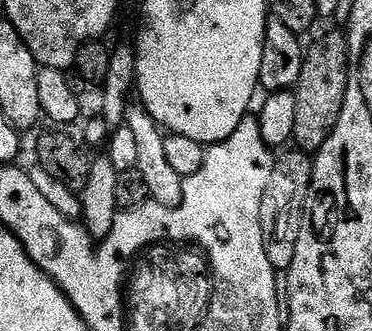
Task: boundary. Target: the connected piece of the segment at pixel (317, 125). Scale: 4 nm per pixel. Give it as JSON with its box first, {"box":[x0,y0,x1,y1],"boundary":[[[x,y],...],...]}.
{"box":[292,30,352,152],"boundary":[[[338,30],[316,39],[305,51],[303,70],[293,91],[296,100],[296,128],[292,142],[297,149],[317,152],[328,140],[328,136],[332,136],[336,120],[340,120],[340,108],[344,108],[348,76],[352,73],[349,60],[351,51],[347,35]]]}

